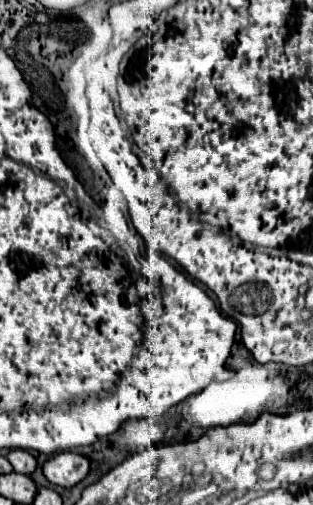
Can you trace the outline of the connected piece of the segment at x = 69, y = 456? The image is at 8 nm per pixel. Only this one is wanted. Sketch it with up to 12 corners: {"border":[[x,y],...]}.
{"border":[[58,452],[46,460],[44,476],[62,488],[86,478],[88,458]]}

